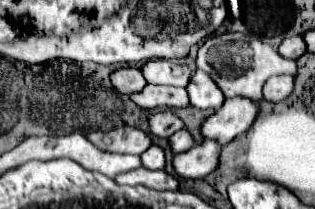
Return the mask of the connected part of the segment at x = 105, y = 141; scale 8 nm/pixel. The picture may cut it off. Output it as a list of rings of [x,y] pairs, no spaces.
[[[135,126],[115,128],[111,132],[91,132],[87,138],[101,150],[117,154],[143,154],[149,146],[153,146],[151,134]]]

